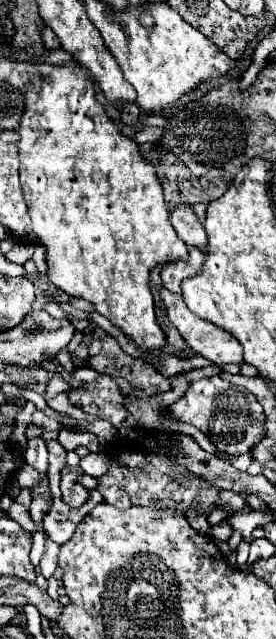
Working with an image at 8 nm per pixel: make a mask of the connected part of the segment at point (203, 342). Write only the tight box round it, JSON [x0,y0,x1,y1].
[162,289,242,365]

